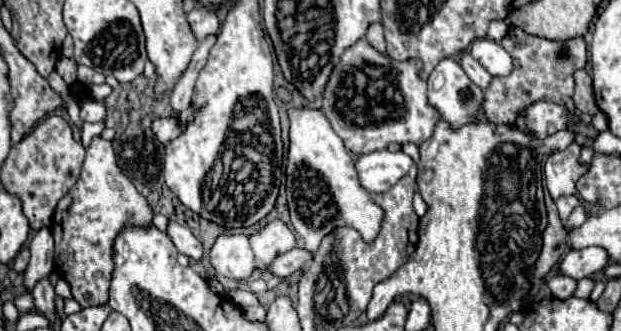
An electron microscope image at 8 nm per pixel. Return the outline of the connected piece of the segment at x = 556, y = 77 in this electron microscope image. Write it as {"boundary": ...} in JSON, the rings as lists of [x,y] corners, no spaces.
{"boundary":[[[512,27],[508,35],[502,39],[504,49],[512,55],[514,59],[514,71],[506,77],[496,77],[490,87],[484,91],[484,115],[488,121],[500,125],[508,123],[512,125],[516,121],[516,113],[522,111],[528,103],[534,101],[554,101],[554,103],[564,103],[570,111],[572,107],[572,91],[574,91],[574,79],[572,73],[576,69],[582,69],[586,65],[586,43],[582,37],[564,41],[550,41],[542,37],[534,37],[524,33],[518,27]]]}

